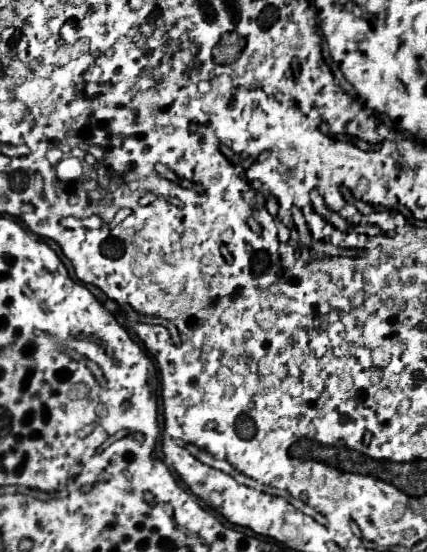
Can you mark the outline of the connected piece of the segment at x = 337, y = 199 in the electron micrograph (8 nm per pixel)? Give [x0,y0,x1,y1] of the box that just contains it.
[323,190,346,212]

